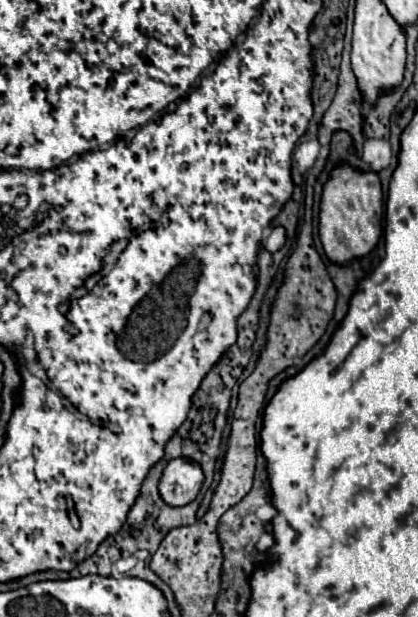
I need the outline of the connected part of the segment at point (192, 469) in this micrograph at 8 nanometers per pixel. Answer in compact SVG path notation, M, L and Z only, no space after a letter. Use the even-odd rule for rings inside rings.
M175 458L163 470L159 492L169 506L185 506L193 502L203 486L203 470L199 464L183 458Z

